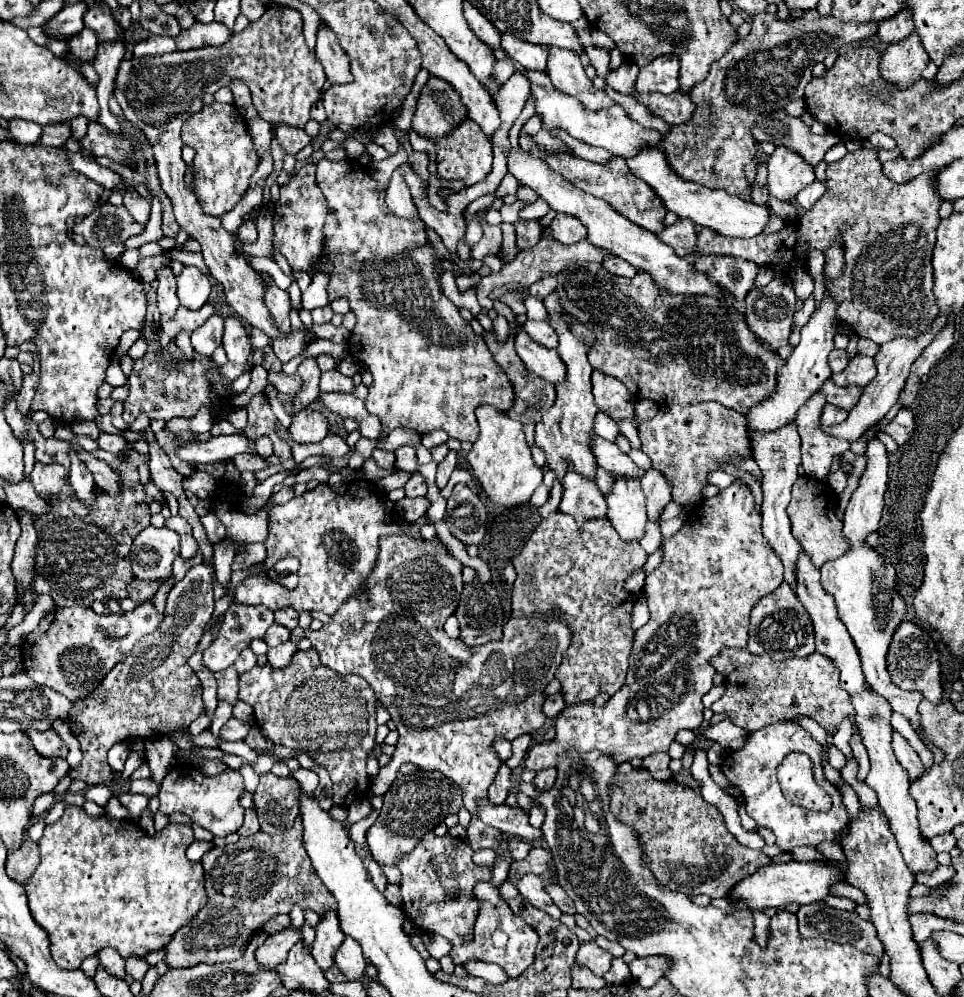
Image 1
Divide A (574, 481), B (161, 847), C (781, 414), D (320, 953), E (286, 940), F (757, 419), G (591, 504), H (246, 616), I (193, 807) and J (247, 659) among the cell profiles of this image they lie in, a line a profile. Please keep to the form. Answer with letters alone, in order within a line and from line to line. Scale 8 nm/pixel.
A G
B
C F
D
E
H
I
J

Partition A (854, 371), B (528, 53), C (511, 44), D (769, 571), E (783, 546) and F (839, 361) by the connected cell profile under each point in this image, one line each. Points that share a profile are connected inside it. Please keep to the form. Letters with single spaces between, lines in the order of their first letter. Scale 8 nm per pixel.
A
B C
D
E
F

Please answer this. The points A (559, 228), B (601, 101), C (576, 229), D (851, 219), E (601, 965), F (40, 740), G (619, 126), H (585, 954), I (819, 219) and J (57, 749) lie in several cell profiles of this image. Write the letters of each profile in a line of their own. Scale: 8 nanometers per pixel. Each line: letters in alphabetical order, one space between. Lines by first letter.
A C
B
D I
E H
F J
G

